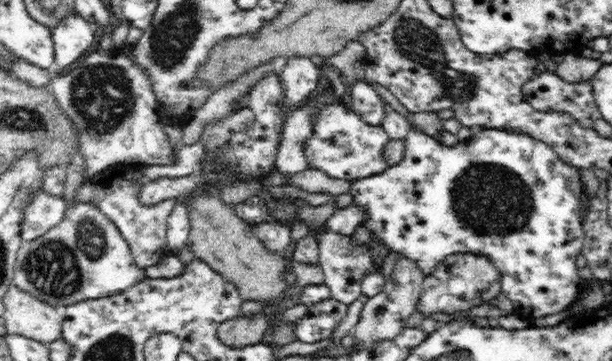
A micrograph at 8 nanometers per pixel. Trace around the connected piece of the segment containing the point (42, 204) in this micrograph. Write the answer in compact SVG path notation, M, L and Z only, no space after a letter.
M38 190L26 208L20 233L23 241L30 242L45 235L64 218L68 203L63 197L50 196Z

